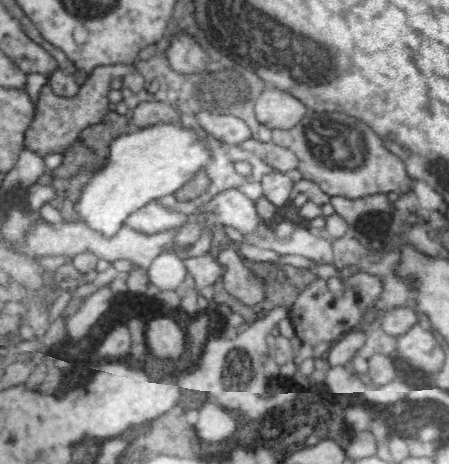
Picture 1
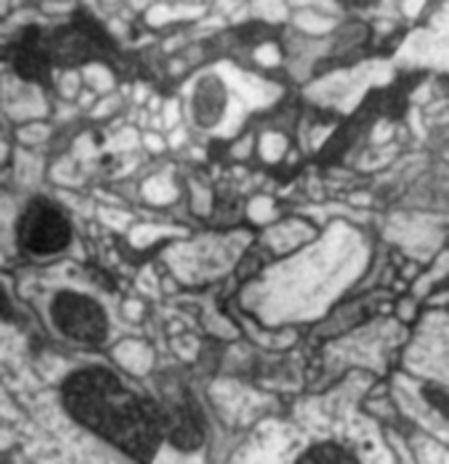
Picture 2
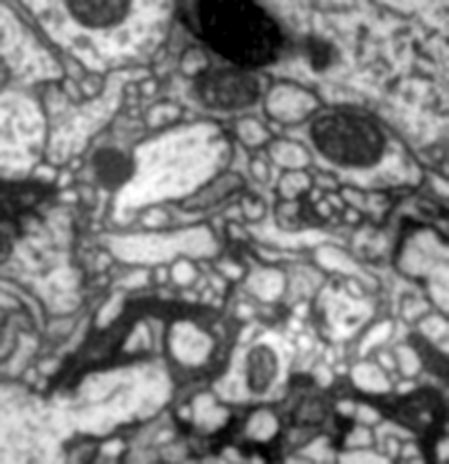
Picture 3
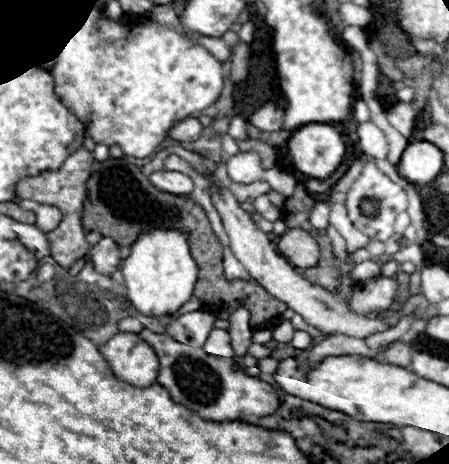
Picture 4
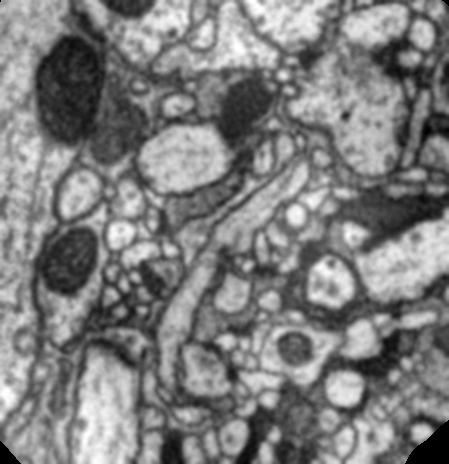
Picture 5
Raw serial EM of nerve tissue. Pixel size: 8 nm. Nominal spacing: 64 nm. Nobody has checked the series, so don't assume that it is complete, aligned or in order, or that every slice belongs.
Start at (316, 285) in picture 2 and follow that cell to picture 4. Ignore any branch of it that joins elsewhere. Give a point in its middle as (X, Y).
(161, 274)

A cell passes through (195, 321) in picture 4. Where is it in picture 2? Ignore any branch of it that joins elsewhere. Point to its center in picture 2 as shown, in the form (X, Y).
(191, 349)

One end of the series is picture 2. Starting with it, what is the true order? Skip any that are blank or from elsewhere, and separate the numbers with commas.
2, 1, 3, 5, 4

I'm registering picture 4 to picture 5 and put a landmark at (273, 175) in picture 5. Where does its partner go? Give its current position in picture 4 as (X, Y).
(196, 179)

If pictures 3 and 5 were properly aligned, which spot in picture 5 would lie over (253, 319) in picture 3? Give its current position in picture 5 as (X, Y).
(270, 311)

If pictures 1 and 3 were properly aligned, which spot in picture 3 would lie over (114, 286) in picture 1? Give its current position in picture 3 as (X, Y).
(132, 291)

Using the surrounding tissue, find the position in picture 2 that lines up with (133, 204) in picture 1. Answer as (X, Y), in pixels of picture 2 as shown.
(305, 253)

